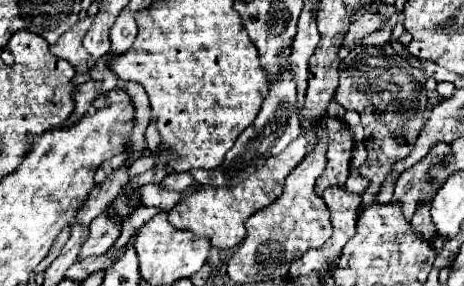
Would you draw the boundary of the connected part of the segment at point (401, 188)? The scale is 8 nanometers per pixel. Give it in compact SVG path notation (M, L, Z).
M440 145L430 153L430 157L426 157L424 161L418 161L416 167L406 169L400 175L400 179L396 183L396 189L394 189L394 201L402 205L402 213L404 213L406 221L412 219L420 195L426 193L426 189L430 189L428 169L438 165L440 161L444 161L444 157L448 157L448 147Z

